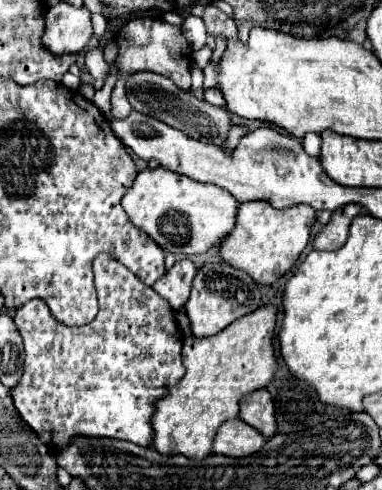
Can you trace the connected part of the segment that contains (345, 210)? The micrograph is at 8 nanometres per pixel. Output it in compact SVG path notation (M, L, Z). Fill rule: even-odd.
M345 205L341 209L337 209L331 215L331 221L315 235L313 249L321 249L321 251L339 249L349 237L349 225L351 225L353 217L357 217L361 213L363 213L363 207L359 207L359 205Z

